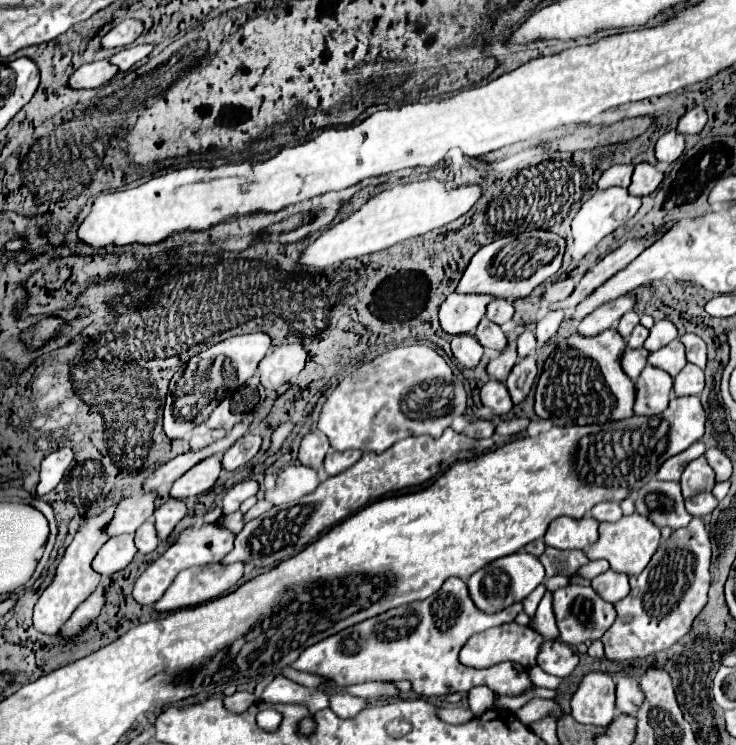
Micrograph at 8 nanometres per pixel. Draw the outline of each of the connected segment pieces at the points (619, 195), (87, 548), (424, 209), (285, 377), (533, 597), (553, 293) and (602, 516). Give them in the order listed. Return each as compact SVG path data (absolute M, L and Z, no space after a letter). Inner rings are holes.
M608 188L602 192L596 192L588 202L582 204L578 214L572 220L572 236L574 236L574 248L572 248L572 262L578 262L584 258L602 238L612 234L616 228L626 224L640 208L640 198L630 196L626 188Z
M118 504L108 506L104 512L100 512L98 516L92 516L86 524L82 524L72 540L72 544L66 548L64 558L60 560L58 568L56 568L56 576L52 580L52 584L42 592L42 596L38 598L36 606L34 606L34 626L36 630L44 632L44 634L56 634L60 632L62 624L72 616L72 612L90 596L90 592L94 592L94 588L100 584L100 574L96 570L92 570L92 560L96 556L96 552L100 550L100 546L104 542L108 542L108 534L106 534L106 524L110 524L110 516L114 516L114 508Z
M424 180L424 182L410 182L398 184L390 190L374 196L368 200L358 212L350 214L346 220L338 222L336 226L322 232L316 240L312 240L298 256L298 266L302 268L316 268L324 270L348 258L358 258L364 254L372 254L384 248L390 248L402 240L422 236L434 228L440 228L462 214L466 214L476 200L480 198L480 186L460 186L460 188L446 188L438 180Z
M282 344L270 350L258 366L262 386L274 392L284 382L296 378L304 368L306 358L308 358L308 352L304 350L302 344Z
M540 584L531 594L529 594L523 601L523 610L529 615L529 617L531 618L531 623L532 624L532 618L534 618L534 614L536 612L537 606L540 602L540 600L542 599L543 595L546 592L546 588L544 586L544 584Z
M566 278L566 280L558 280L558 282L552 282L548 288L546 288L546 294L544 294L544 302L546 304L552 304L552 302L560 302L560 300L566 300L576 288L576 282L572 278Z
M602 502L592 508L590 516L598 522L614 522L614 520L622 518L622 510L620 510L620 504L616 504L616 502Z

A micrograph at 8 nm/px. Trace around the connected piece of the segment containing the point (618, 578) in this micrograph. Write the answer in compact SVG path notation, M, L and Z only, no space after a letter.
M604 572L596 578L592 578L590 586L594 588L594 592L598 592L602 598L606 598L608 602L618 602L622 600L628 592L630 592L630 586L628 586L628 576L626 574L618 574L618 572Z

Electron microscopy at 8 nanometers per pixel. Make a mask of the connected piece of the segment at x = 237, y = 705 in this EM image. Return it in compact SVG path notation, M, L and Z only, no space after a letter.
M236 692L236 694L224 698L224 706L226 706L228 710L236 712L236 714L244 712L244 710L246 710L250 704L254 704L254 702L256 702L256 696L250 694L250 692Z

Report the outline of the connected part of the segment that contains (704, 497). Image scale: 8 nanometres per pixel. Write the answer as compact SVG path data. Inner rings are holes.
M696 494L692 498L686 498L686 510L692 516L706 516L718 506L716 498L712 494Z

